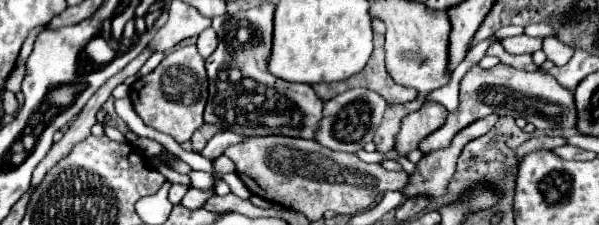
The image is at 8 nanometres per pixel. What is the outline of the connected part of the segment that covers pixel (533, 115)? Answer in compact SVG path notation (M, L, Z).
M478 64L470 68L470 72L460 82L460 106L454 112L448 112L444 126L440 126L432 136L426 136L420 142L420 152L432 152L446 148L452 142L452 136L466 128L478 118L486 114L498 116L512 116L512 118L526 118L526 122L534 124L540 130L550 128L576 128L576 106L572 100L572 90L562 88L554 76L546 72L524 72L504 64L498 64L490 70L482 70Z

